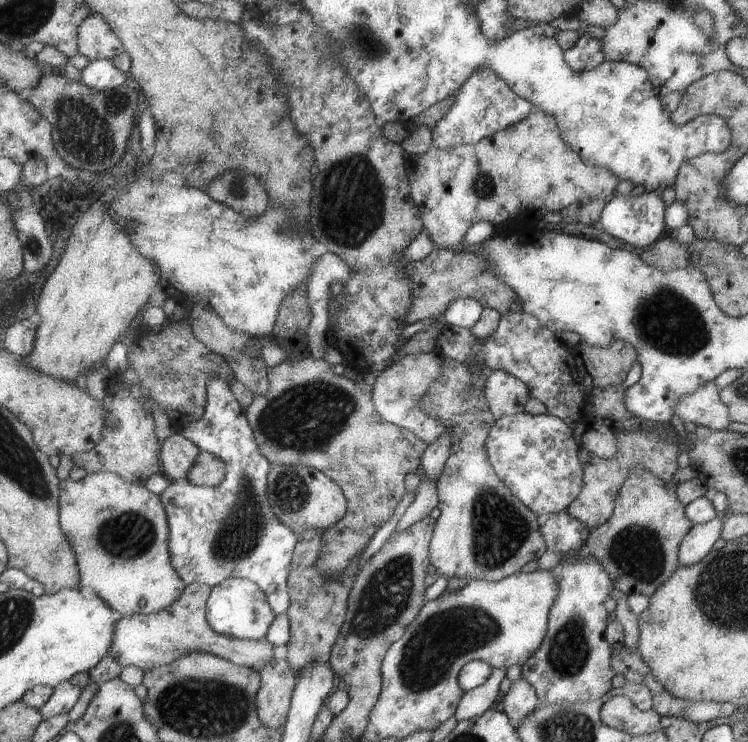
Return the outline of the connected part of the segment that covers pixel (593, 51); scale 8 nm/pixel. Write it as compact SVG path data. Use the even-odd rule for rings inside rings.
M580 26L577 30L580 35L574 46L564 50L564 61L574 71L597 67L604 60L602 42L588 33L583 33L582 29L583 27Z

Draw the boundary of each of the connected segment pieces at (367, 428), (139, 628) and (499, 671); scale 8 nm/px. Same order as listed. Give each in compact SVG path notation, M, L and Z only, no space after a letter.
M311 356L301 358L299 361L282 361L280 364L269 368L267 373L268 390L265 394L254 395L253 402L245 408L246 420L254 429L254 439L257 441L260 453L270 461L272 465L307 465L308 467L318 469L322 473L326 473L332 481L335 481L344 492L346 496L346 514L342 516L335 524L331 525L325 532L323 532L323 544L320 546L319 560L316 561L316 567L320 570L320 575L324 579L330 579L337 573L340 573L347 566L347 563L355 555L361 554L361 550L367 546L372 534L384 524L392 515L393 509L397 506L401 496L406 492L405 478L410 471L415 471L417 466L421 464L422 452L426 450L428 445L426 442L419 440L410 430L401 428L393 423L384 421L372 403L372 387L365 384L361 379L351 377L350 374L336 375L331 371L331 365L322 358L314 359Z
M191 583L184 586L179 598L169 606L149 614L122 615L115 622L115 636L106 655L122 667L136 666L143 672L173 663L191 651L209 653L236 665L261 668L273 658L273 645L264 638L238 639L215 632L207 624L205 603L210 593L207 585Z
M505 667L492 668L491 674L483 684L462 692L461 702L458 703L457 710L453 714L456 722L479 716L489 707L493 707L497 698L498 684L505 676Z

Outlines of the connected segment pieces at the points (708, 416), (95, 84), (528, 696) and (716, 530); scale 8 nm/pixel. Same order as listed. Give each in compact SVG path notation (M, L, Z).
M712 382L705 383L697 391L682 397L674 406L673 414L683 423L693 422L696 426L715 430L726 429L731 418L728 416L728 406L723 404L718 391Z
M93 59L80 69L79 82L91 88L110 89L123 84L127 73L119 71L109 59Z
M519 677L510 684L502 697L503 711L515 724L528 715L538 704L535 689L523 678Z
M717 517L692 525L678 546L679 565L690 565L705 556L715 548L715 542L719 540L721 532L721 520Z

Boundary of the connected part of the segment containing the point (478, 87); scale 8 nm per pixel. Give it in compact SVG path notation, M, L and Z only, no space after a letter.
M477 67L455 92L454 104L432 128L432 145L449 150L459 145L474 145L486 136L493 135L531 113L533 106L523 97L509 93L509 86L491 69Z

